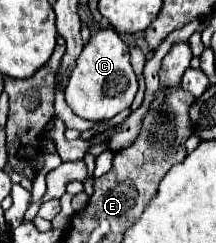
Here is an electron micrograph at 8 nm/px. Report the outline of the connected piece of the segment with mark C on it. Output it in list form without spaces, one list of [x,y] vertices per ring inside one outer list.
[[[113,29],[97,31],[89,43],[85,45],[83,53],[77,59],[77,67],[71,73],[71,79],[65,89],[65,99],[73,113],[83,119],[103,121],[111,119],[123,109],[127,109],[137,93],[137,77],[129,63],[129,47]]]

